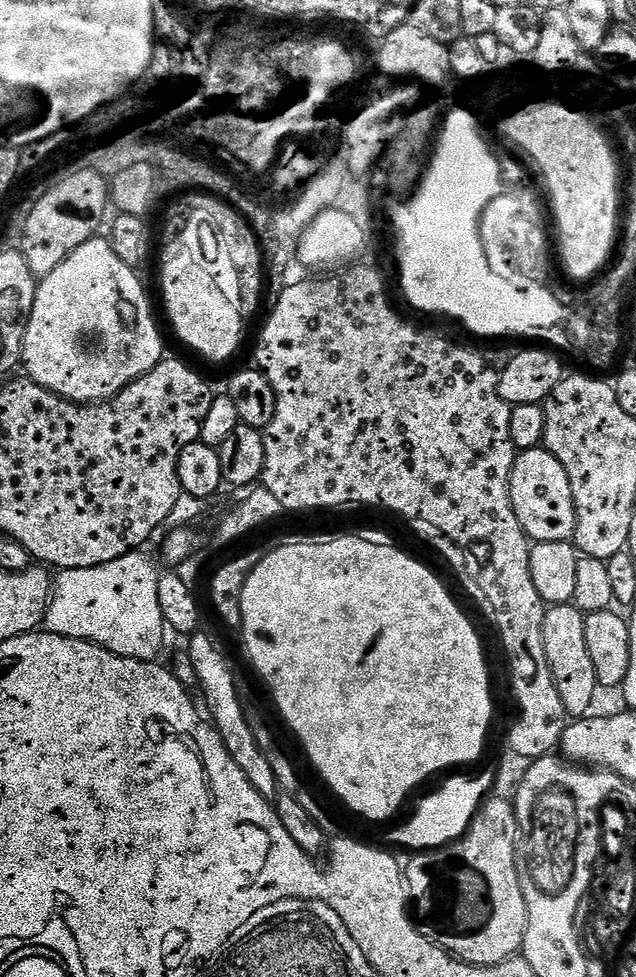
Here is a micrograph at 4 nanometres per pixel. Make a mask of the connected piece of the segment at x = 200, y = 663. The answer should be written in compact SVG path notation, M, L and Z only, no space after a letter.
M200 630L193 633L186 644L188 644L188 658L204 698L205 713L219 737L222 738L230 758L237 763L250 784L264 797L273 799L278 792L276 775L254 738L251 721L247 714L246 716L244 714L234 674L225 656L218 650L213 640L203 632Z

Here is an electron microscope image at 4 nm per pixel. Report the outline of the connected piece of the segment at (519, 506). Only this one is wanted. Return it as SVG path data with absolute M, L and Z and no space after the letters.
M542 446L517 455L510 474L510 502L529 541L541 544L572 540L576 529L574 490L570 490L570 478L566 478L562 462Z

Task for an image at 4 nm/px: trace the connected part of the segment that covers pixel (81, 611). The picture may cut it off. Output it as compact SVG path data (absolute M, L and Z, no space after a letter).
M137 550L102 566L57 571L43 631L97 644L122 658L155 661L164 648L166 633L162 606L158 606L158 582L162 572L146 553Z

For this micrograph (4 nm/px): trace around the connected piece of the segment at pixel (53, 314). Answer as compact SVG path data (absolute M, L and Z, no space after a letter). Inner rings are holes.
M93 238L82 242L82 246L78 246L78 250L74 250L74 254L70 254L56 269L50 270L50 274L46 274L36 285L36 297L34 298L34 306L32 307L32 316L28 320L26 326L26 334L24 335L24 354L22 357L22 368L27 379L34 381L38 386L42 386L46 390L50 390L54 394L58 394L62 398L74 401L75 404L99 404L101 400L112 400L126 386L130 386L130 382L134 382L138 378L142 378L150 370L154 370L154 366L158 366L161 360L165 359L164 340L160 337L160 328L156 325L156 320L152 317L152 304L148 301L148 296L144 293L144 284L139 280L137 269L126 266L126 262L122 262L122 258L118 258L118 254L114 254L111 239ZM88 334L98 334L100 338L108 338L114 340L116 336L122 334L132 334L138 340L136 342L104 342L104 354L106 356L86 356L82 352L82 344L78 338L84 338Z

